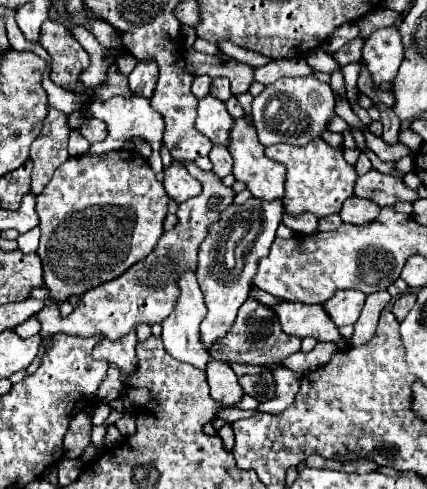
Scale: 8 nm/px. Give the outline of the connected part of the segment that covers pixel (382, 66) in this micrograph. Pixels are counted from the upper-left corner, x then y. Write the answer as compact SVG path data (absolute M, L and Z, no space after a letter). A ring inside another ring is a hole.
M396 26L380 28L364 40L362 60L366 62L374 88L382 88L382 84L392 84L402 58L404 46Z

